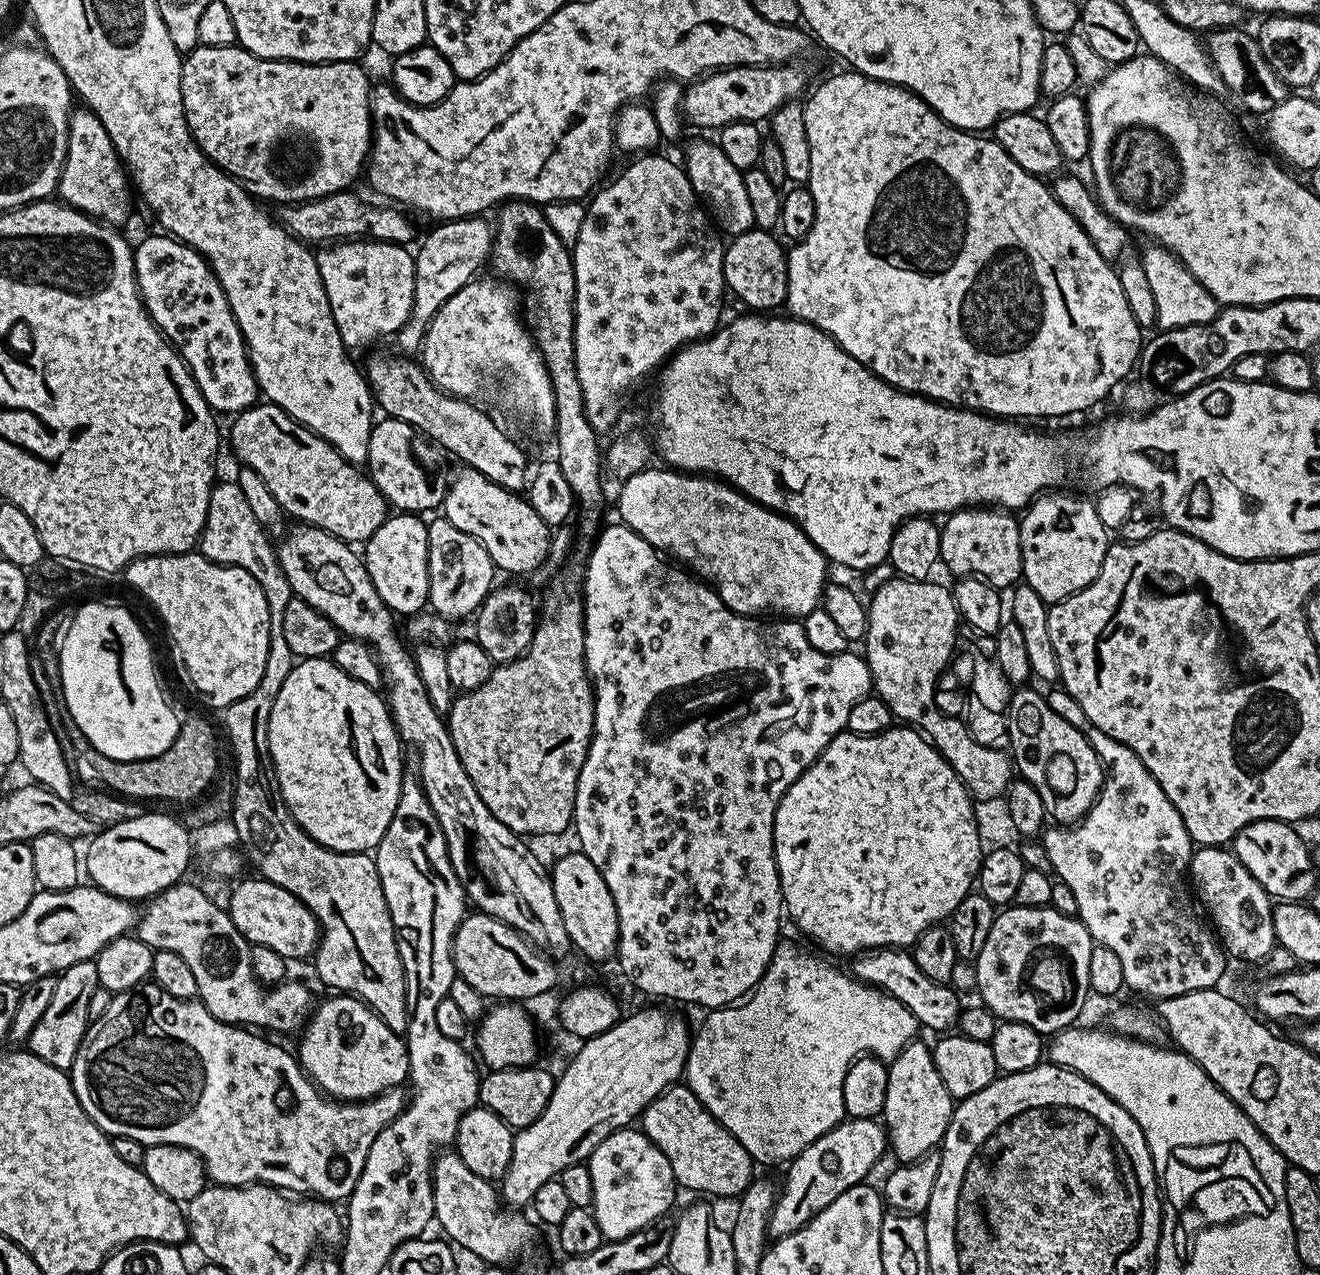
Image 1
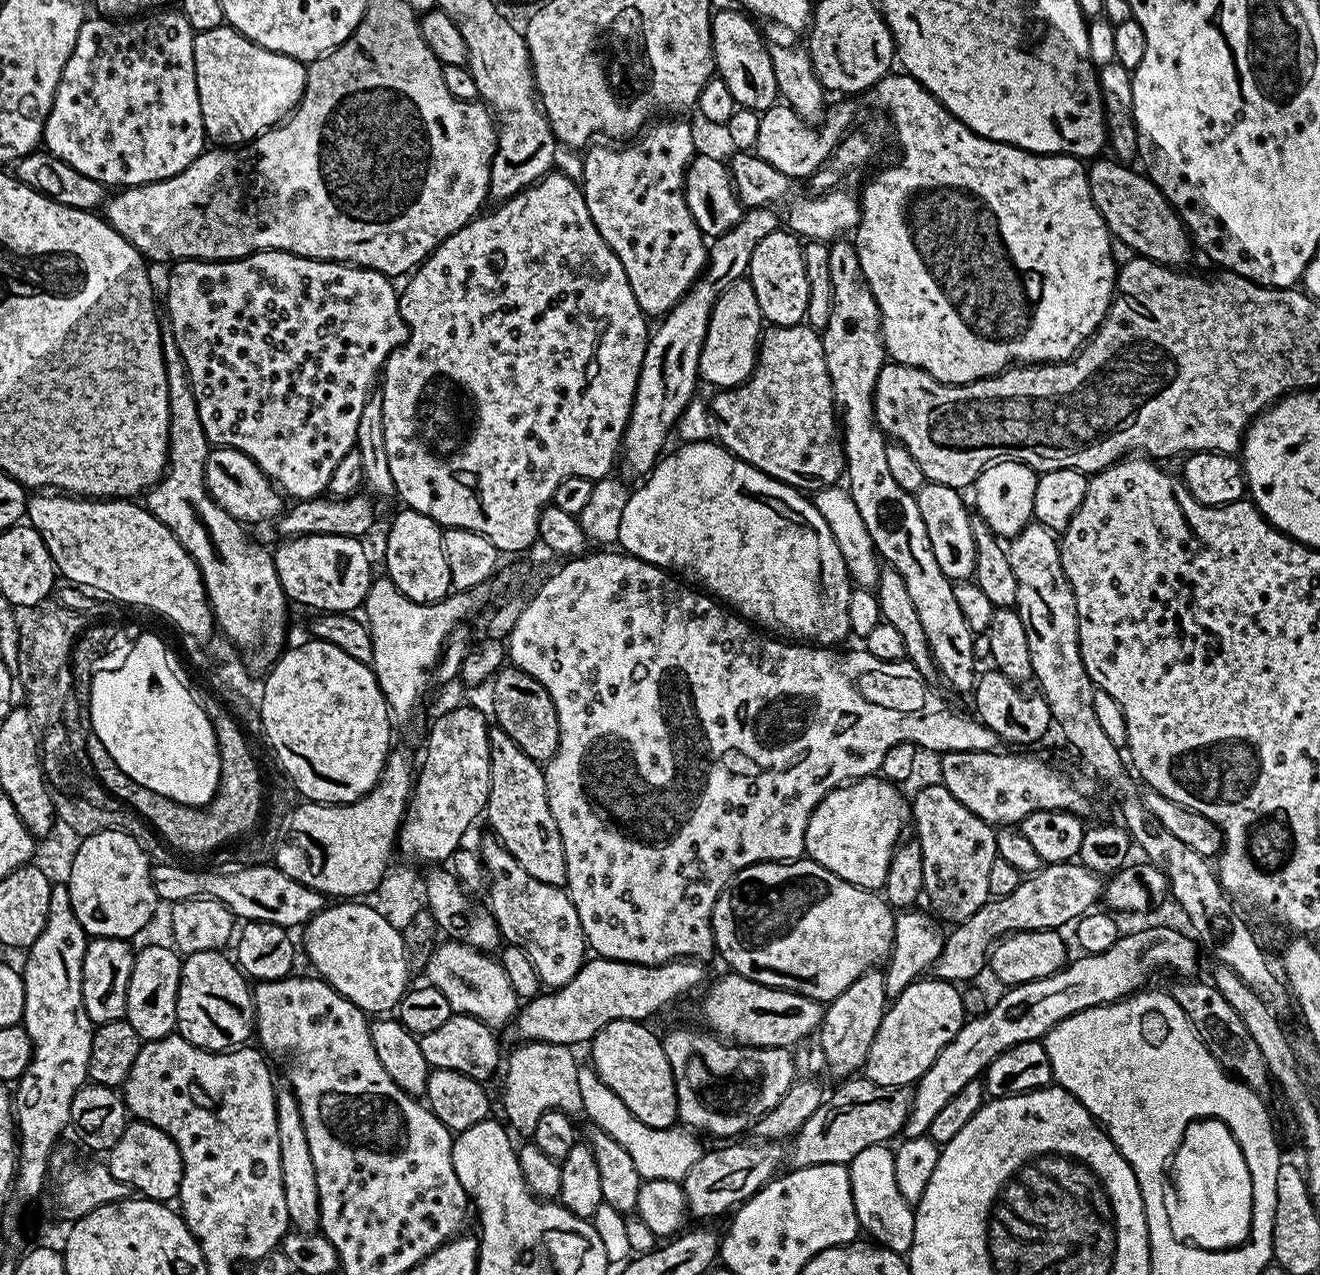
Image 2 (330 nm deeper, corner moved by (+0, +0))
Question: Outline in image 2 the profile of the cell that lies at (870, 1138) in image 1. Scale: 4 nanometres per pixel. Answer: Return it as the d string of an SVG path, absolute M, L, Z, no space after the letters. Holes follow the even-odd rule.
M1151 926L1138 933L1121 935L1120 940L1114 942L1114 946L1110 946L1110 950L1102 950L1102 954L1093 956L1080 954L1077 957L1077 960L1075 957L1060 971L1050 974L1046 978L1038 978L1025 984L1009 987L997 998L996 1005L992 1004L987 1010L965 1019L958 1034L938 1054L938 1058L929 1066L926 1074L922 1074L916 1081L912 1093L912 1108L908 1112L908 1120L902 1129L905 1137L925 1135L930 1122L934 1122L938 1110L942 1110L942 1106L946 1106L946 1102L950 1102L950 1098L954 1098L954 1094L958 1094L958 1090L962 1090L962 1086L977 1079L984 1069L990 1066L990 1062L994 1062L996 1056L1010 1050L1015 1044L1021 1044L1027 1040L1040 1040L1048 1035L1048 1031L1055 1024L1060 1024L1066 1018L1070 1018L1082 1010L1101 1008L1104 1004L1114 1004L1117 1000L1125 999L1141 991L1147 985L1144 983L1151 978L1152 972L1158 971L1159 968L1165 968L1168 972L1177 972L1176 976L1180 978L1192 978L1197 975L1195 973L1196 944L1186 933L1179 932L1176 928Z

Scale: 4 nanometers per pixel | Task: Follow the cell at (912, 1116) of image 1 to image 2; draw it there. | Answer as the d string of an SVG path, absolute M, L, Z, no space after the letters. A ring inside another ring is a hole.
M916 979L906 986L901 996L891 1001L878 1026L862 1069L863 1075L878 1086L903 1088L915 1085L964 1025L966 1011L961 989L947 980L926 979Z

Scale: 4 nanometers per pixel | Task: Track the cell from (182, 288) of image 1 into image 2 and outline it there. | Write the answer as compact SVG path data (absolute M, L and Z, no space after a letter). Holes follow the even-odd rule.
M257 250L237 260L177 260L171 265L171 268L172 273L168 276L168 320L166 316L166 324L167 327L168 324L172 327L169 328L170 334L182 354L182 362L186 366L188 381L194 390L194 402L198 402L198 418L202 418L202 430L206 430L206 438L209 445L219 446L221 448L233 448L242 454L246 454L268 475L269 480L280 489L281 493L293 501L309 500L315 496L325 495L328 492L330 474L334 474L338 462L342 462L342 458L346 458L346 454L355 449L358 421L362 418L362 406L366 406L366 398L374 391L375 384L372 383L375 380L377 383L388 355L408 339L408 327L404 325L404 319L400 313L398 288L392 285L395 283L382 273L375 272L373 268L357 268L354 264L339 264L336 260L311 260L305 256L295 256L293 252L277 252L275 250Z

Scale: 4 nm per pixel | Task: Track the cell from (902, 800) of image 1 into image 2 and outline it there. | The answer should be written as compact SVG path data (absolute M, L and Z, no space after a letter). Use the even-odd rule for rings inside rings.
M873 774L860 780L841 784L839 788L826 793L822 802L810 814L810 822L806 826L804 851L807 859L818 862L826 870L833 872L838 878L850 882L859 888L869 890L883 889L886 874L890 870L893 855L905 835L904 827L910 824L910 804L900 793L901 789L891 780Z

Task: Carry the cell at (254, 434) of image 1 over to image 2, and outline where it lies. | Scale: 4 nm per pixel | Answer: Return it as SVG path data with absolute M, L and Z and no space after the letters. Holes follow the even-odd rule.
M216 446L209 451L204 484L214 502L245 526L260 524L263 520L275 521L286 504L285 497L268 475L250 457L233 448Z

